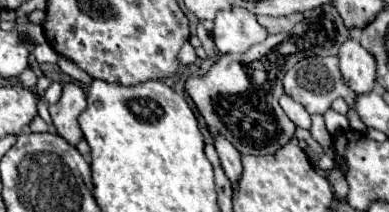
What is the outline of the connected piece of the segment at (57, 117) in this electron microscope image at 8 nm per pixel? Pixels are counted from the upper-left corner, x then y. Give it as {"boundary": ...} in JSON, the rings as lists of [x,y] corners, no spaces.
{"boundary":[[[75,81],[63,83],[61,99],[49,105],[49,113],[53,117],[57,133],[71,145],[75,145],[83,137],[77,117],[85,107],[87,107],[87,95]]]}

